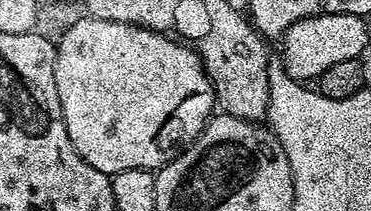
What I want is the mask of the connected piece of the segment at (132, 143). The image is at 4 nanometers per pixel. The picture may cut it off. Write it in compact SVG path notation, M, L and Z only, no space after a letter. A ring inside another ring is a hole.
M90 16L73 24L65 32L63 38L57 42L55 48L55 83L57 84L57 96L61 100L61 112L65 120L65 128L69 132L69 140L73 140L73 148L77 148L77 152L89 164L93 164L93 168L97 168L109 176L120 174L129 168L158 171L159 167L171 161L176 154L180 153L202 132L208 118L212 117L217 106L215 89L211 87L209 76L203 69L203 61L199 59L198 54L190 45L180 44L174 37L157 30L148 30L146 26L134 26L133 24L101 20Z

